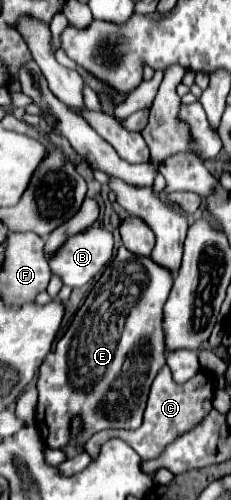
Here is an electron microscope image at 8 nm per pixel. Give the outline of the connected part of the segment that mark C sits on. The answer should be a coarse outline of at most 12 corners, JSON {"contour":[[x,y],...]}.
{"contour":[[165,365],[149,391],[143,425],[95,433],[97,459],[119,437],[149,461],[195,427],[213,407],[213,377],[183,385]]}

